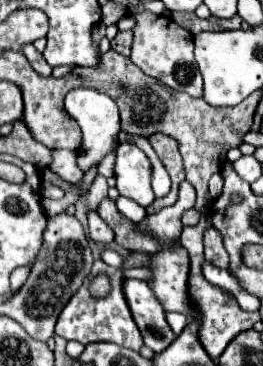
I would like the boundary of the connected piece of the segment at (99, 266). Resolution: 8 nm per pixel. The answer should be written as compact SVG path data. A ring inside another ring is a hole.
M96 260L92 266L90 276L84 280L84 286L70 298L70 302L66 304L66 308L62 310L62 314L58 316L56 322L56 334L66 338L66 340L76 340L82 344L92 344L92 342L114 342L118 346L130 348L130 350L140 350L142 348L142 336L138 326L132 320L132 314L128 310L128 304L124 302L122 290L120 290L120 282L124 280L122 272L116 268L110 268L108 264L104 264L102 260ZM100 274L110 278L110 294L102 296L102 298L94 298L90 294L90 284L94 278L98 278Z

